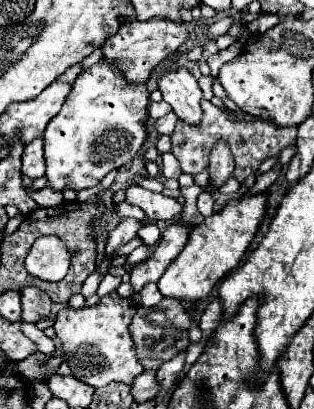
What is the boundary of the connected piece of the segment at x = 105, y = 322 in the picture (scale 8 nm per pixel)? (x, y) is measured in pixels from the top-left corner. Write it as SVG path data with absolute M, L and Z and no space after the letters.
M103 297L95 307L73 309L65 307L59 311L53 329L57 331L57 339L61 341L61 349L65 359L69 361L71 375L91 387L105 387L111 381L131 385L133 379L145 369L135 351L133 339L129 333L129 323L137 311L137 303L133 299L121 297Z

